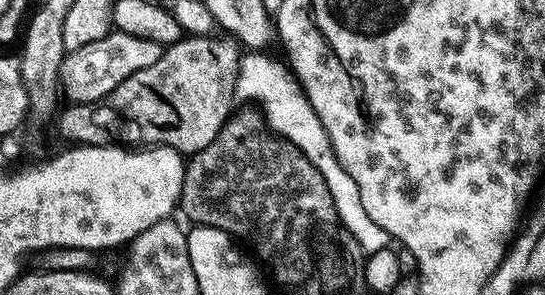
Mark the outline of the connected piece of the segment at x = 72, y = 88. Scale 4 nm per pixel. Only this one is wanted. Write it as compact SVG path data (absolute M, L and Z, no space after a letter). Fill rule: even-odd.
M111 31L101 38L100 41L94 41L89 45L84 45L81 49L69 51L62 58L61 73L59 75L59 86L61 92L66 95L69 102L75 103L97 103L99 100L110 95L112 89L118 87L120 82L127 80L132 73L139 72L140 69L154 65L160 59L163 53L163 46L156 42L146 41L143 38L132 37L123 31Z

